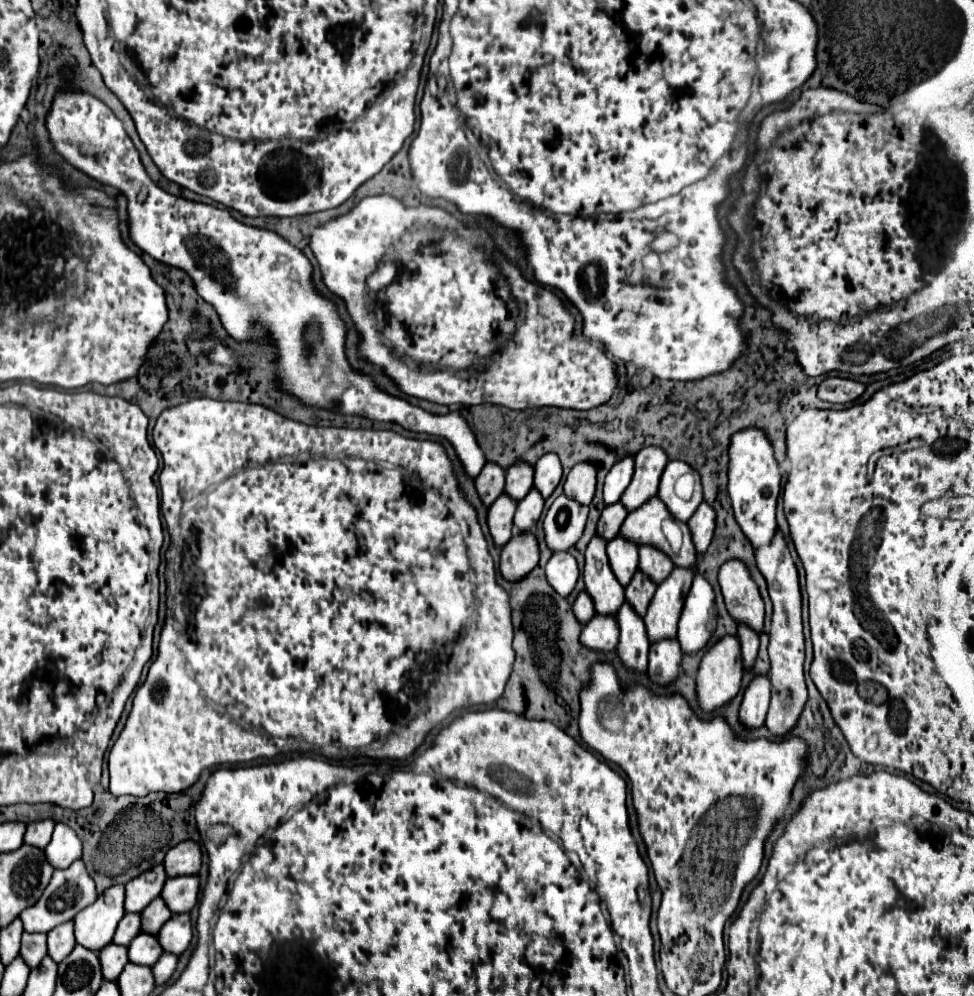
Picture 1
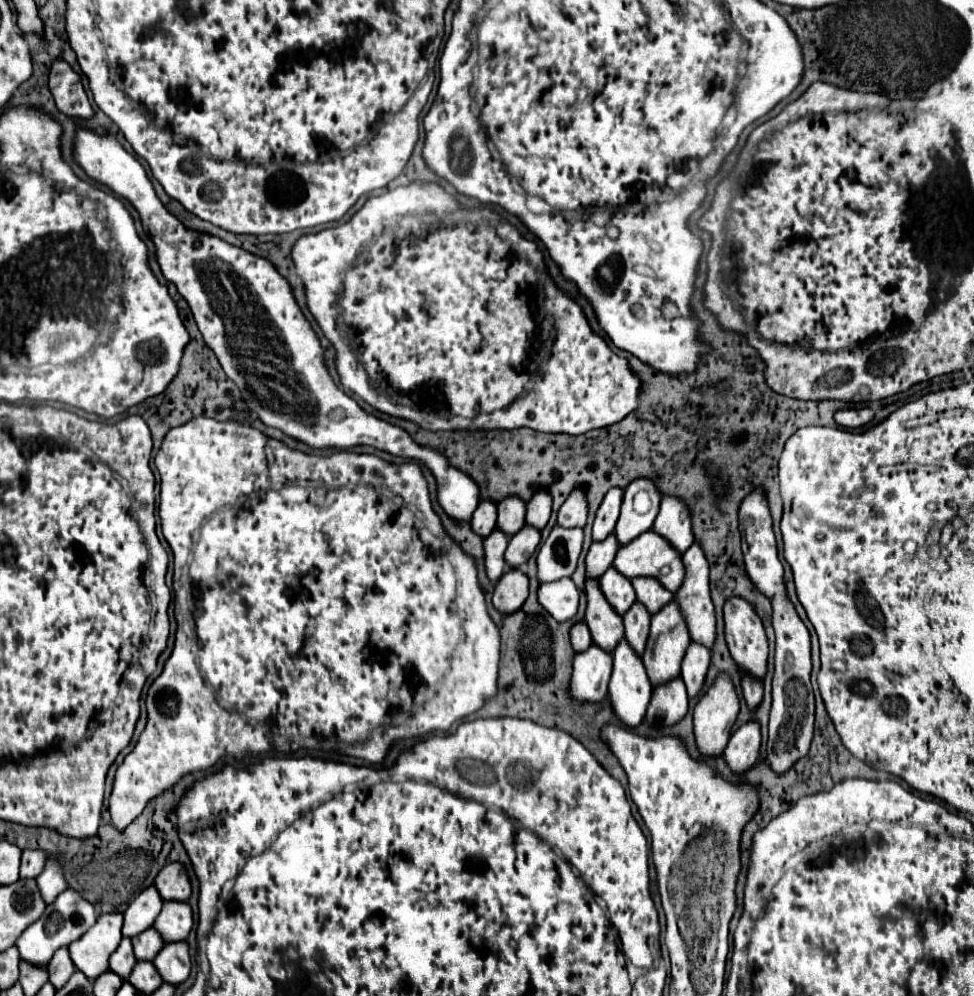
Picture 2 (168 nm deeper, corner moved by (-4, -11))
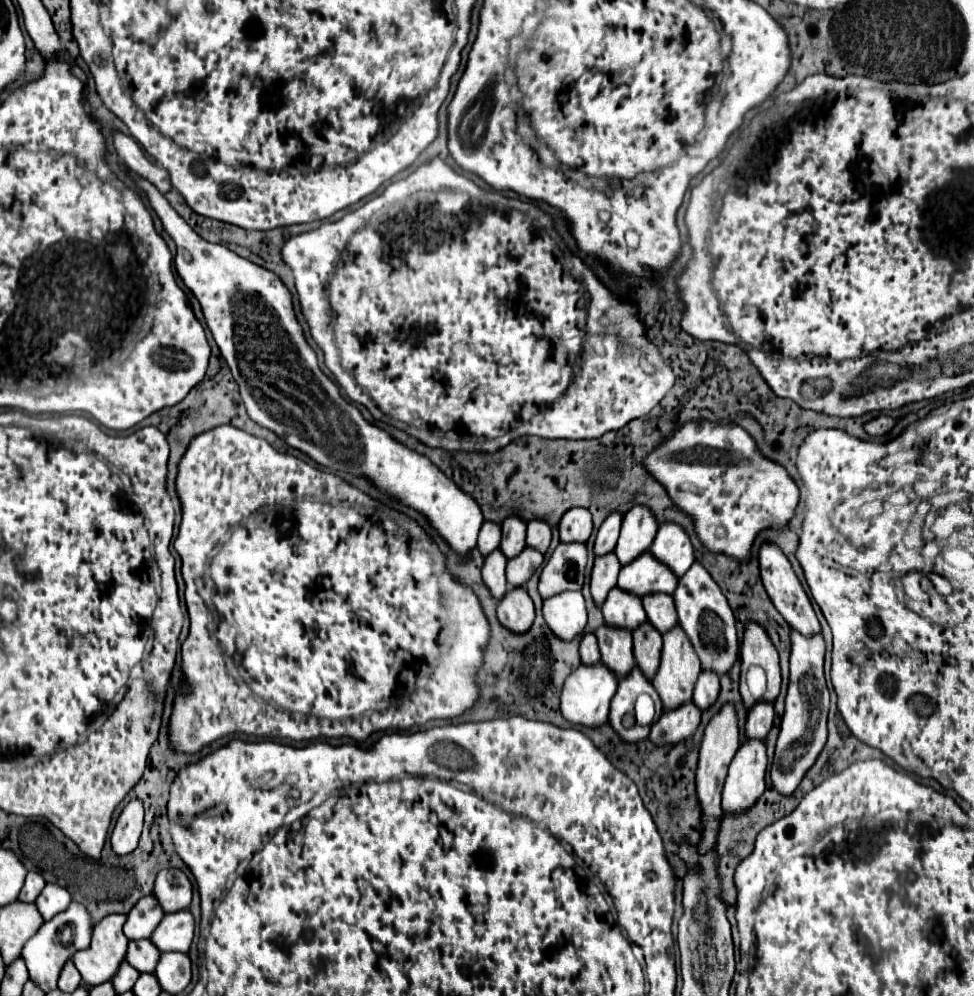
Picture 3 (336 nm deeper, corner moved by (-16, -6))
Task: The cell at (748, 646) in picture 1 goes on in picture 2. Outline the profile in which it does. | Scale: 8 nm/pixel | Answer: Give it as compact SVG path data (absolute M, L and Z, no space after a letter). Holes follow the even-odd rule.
M752 677L742 679L742 695L750 711L756 711L758 705L762 703L762 683Z

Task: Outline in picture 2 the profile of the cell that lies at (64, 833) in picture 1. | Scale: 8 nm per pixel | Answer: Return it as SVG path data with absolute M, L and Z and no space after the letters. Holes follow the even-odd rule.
M50 859L46 863L42 875L36 879L36 885L40 889L40 895L42 895L44 903L52 905L56 901L56 897L66 889L64 873L60 871L60 861L58 859Z

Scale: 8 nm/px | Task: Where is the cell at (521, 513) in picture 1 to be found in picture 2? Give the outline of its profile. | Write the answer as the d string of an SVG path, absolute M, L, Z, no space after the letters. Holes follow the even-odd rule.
M522 527L518 531L516 537L510 539L508 543L508 549L504 553L504 561L506 561L506 567L508 569L518 569L520 565L524 565L530 555L536 551L540 543L540 531L532 531L532 527Z

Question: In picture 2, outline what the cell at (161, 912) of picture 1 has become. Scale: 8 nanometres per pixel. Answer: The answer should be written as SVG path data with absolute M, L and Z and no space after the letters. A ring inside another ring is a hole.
M152 929L140 933L136 939L132 939L134 957L138 961L152 961L156 957L156 953L162 949L162 945L164 943L160 943L160 935L156 935L156 931L152 931Z

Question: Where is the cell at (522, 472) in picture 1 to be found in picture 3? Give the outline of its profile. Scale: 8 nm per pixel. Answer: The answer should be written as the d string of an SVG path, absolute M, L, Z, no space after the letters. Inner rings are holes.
M508 516L502 522L502 542L500 550L506 558L514 558L526 546L526 520L520 516Z

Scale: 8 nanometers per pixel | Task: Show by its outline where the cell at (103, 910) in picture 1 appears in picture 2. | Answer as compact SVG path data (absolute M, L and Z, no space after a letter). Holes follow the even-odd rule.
M122 913L100 915L94 927L82 935L80 941L68 947L74 967L88 979L108 971L108 959L122 941Z

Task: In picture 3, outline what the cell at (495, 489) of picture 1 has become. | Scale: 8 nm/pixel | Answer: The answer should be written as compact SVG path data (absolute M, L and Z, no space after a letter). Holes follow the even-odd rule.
M486 520L480 528L480 536L478 536L478 548L482 552L482 556L490 554L492 550L496 550L500 546L500 524Z

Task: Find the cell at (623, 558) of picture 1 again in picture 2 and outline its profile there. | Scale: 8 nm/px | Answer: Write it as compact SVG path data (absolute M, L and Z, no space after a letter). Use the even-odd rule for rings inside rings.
M608 569L602 575L600 591L618 615L624 615L636 601L636 595L632 591L632 583L628 583L628 579L616 575L616 571L612 571L612 569Z

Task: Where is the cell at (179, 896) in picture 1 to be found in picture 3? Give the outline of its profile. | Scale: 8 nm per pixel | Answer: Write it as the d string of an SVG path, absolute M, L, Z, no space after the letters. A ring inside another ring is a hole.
M182 910L180 914L164 914L150 940L160 948L160 952L188 952L194 940L194 926L190 910Z

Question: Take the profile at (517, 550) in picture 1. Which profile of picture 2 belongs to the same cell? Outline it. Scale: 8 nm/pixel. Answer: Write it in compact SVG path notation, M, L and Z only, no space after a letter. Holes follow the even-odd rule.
M516 569L516 571L506 571L500 577L494 589L492 603L496 611L510 615L524 605L526 597L528 597L528 577Z

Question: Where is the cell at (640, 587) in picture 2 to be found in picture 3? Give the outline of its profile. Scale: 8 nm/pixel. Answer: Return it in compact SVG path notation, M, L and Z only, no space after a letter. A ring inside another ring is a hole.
M648 594L648 598L642 598L644 610L648 614L648 620L658 632L668 632L678 620L676 620L676 606L672 602L670 594Z

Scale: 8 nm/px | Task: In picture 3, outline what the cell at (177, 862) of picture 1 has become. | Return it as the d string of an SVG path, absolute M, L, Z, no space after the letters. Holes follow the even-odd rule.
M166 868L158 872L154 896L158 898L164 912L186 910L192 900L192 882L178 868Z

